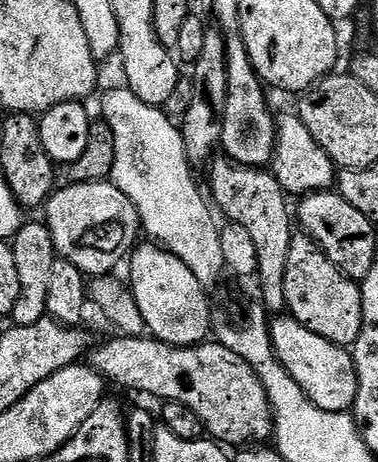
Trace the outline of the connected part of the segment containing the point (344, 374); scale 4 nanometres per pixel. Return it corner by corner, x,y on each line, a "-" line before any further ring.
292,318
285,322
285,350
277,357
283,364
285,371
299,384
301,391
309,397
319,408
327,412
345,412
352,407
353,398
357,394
355,375
353,373
353,356
346,347
337,346
334,342
324,342
319,336
315,336
299,320

